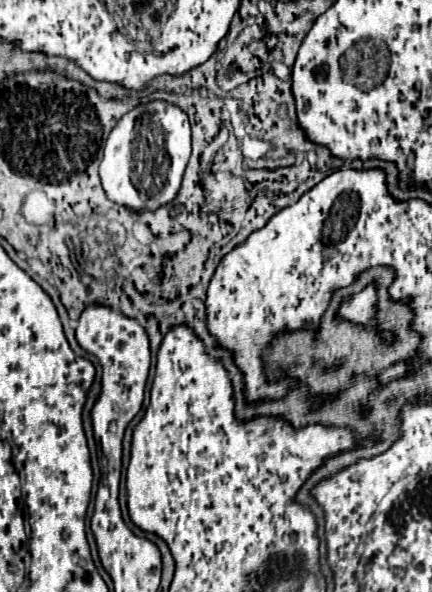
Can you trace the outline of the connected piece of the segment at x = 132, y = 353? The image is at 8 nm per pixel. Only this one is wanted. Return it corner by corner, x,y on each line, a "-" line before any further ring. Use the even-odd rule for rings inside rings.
90,305
80,315
76,327
76,341
82,349
90,355
96,355
102,365
102,393
92,411
92,421
96,433
102,433
104,455
108,459
120,459
116,455
120,451
120,443
124,439
124,431
130,421
138,415
142,401
144,401
144,387
150,369
150,349
148,349
148,335
136,319
130,319
110,307

